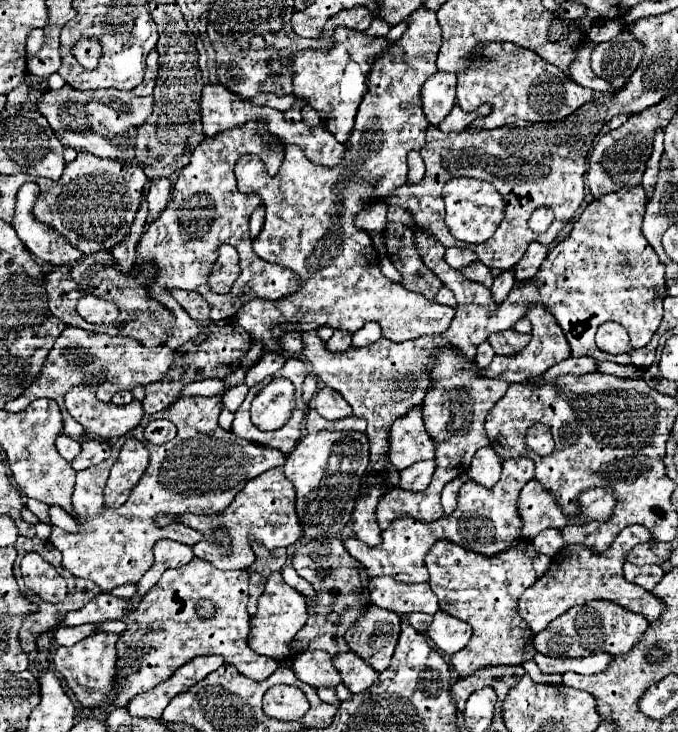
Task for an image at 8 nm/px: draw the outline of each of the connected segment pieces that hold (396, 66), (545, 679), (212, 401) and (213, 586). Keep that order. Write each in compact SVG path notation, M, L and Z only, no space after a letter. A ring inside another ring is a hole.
M417 9L409 15L409 29L395 43L393 49L385 51L379 61L375 61L369 73L369 89L363 97L355 125L345 143L345 153L339 165L325 167L315 165L305 157L305 151L299 145L287 145L285 159L281 163L281 171L275 177L269 177L257 157L241 157L235 169L237 185L241 191L255 191L261 195L263 205L267 209L265 223L261 233L253 239L253 251L269 263L293 269L293 273L301 281L301 289L291 293L289 297L281 297L275 301L269 299L251 299L237 311L239 325L257 341L265 341L265 351L281 351L277 339L289 331L309 331L321 325L331 325L333 329L347 329L355 333L367 321L377 321L383 329L383 337L391 341L415 339L419 335L435 335L445 331L451 325L455 309L449 305L441 305L431 301L415 291L405 289L401 283L387 279L379 269L379 253L371 243L371 237L355 225L355 217L363 211L373 199L381 201L389 197L397 187L407 181L407 153L411 149L421 149L425 143L425 131L429 121L423 113L421 105L421 87L423 83L437 73L435 61L441 47L441 27L435 11Z
M531 659L531 661L525 661L525 663L523 663L523 669L525 669L525 673L527 673L535 683L561 683L561 675L543 675L543 673L537 669L537 665L535 665L533 659Z
M222 395L185 397L185 399L175 401L165 411L159 411L157 419L169 419L177 427L175 439L169 443L153 445L143 439L143 425L147 425L151 419L155 419L149 415L145 415L141 419L141 425L137 425L137 429L131 429L127 435L117 439L117 441L125 441L127 437L141 439L145 449L149 451L149 465L147 465L145 473L141 475L141 481L129 493L129 499L123 503L123 507L119 507L119 509L99 507L89 513L83 513L85 509L83 509L83 505L79 505L79 519L77 519L79 527L81 527L79 533L71 535L71 533L65 533L63 529L53 527L49 541L63 553L65 569L69 569L77 577L95 581L103 591L111 591L113 587L119 587L123 583L137 583L141 579L141 575L149 569L149 565L153 565L153 546L159 539L183 541L187 545L195 545L195 543L203 541L203 535L197 529L191 529L185 523L179 523L179 515L183 515L183 513L195 513L195 515L215 515L217 513L219 515L227 509L227 505L231 505L233 497L243 489L245 481L265 473L267 469L273 469L273 467L279 467L285 463L285 455L279 449L269 449L269 447L245 441L241 437L237 439L233 431L221 429L218 424L218 417L223 408L221 399ZM158 513L169 515L173 521L165 527L159 527L156 519Z
M191 559L187 565L167 569L159 583L151 587L135 609L129 607L129 601L115 597L111 593L99 593L89 601L89 605L69 611L63 619L65 625L83 625L97 623L105 619L119 619L127 625L127 631L119 635L117 641L117 679L113 701L103 703L103 711L111 713L115 709L127 707L129 701L153 689L155 685L167 681L181 665L199 655L221 655L227 663L235 665L239 673L249 679L261 681L267 679L279 663L275 659L255 653L247 645L249 633L249 573L247 571L221 571L201 559ZM199 601L211 601L217 615L203 619L197 615Z

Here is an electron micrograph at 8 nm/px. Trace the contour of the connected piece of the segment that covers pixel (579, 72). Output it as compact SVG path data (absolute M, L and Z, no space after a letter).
M589 41L589 45L583 45L581 53L577 55L577 61L573 61L573 69L571 69L571 79L583 87L589 87L593 91L601 91L601 93L617 93L617 89L609 83L603 81L601 77L597 77L589 65L589 55L591 55L591 47L593 43Z

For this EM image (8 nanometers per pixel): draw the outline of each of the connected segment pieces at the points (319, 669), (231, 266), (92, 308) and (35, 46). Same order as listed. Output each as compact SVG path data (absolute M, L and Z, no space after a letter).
M303 651L293 659L295 675L315 687L337 687L341 683L341 675L333 665L333 657L325 651Z
M219 245L217 247L217 261L211 267L209 273L209 287L211 291L227 293L233 281L239 273L239 255L237 249L231 245Z
M89 293L89 295L83 295L81 299L77 299L77 313L89 323L109 325L117 319L119 307L113 301L107 301L103 297Z
M33 29L27 37L27 57L39 53L39 49L43 47L43 41L45 41L45 33L43 29Z

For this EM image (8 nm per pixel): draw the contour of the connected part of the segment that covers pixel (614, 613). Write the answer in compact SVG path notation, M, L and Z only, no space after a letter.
M595 599L585 605L577 605L559 615L557 619L553 619L553 623L547 629L533 637L533 645L539 653L549 657L585 657L599 651L625 655L639 643L647 627L649 621L639 613L631 613L629 609L613 601Z

